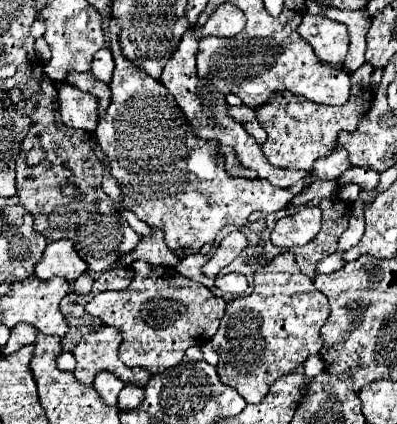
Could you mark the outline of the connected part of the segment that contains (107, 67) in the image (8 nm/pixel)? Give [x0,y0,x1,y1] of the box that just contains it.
[91,49,115,83]

